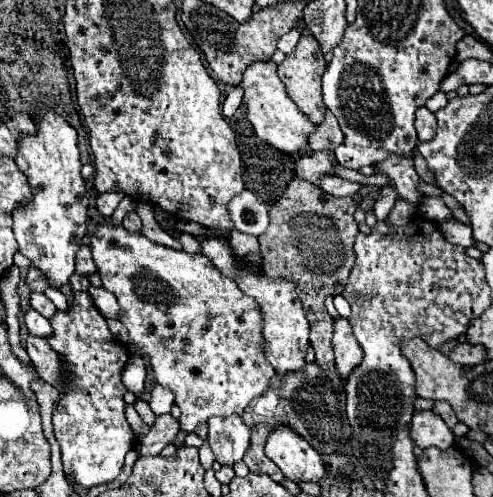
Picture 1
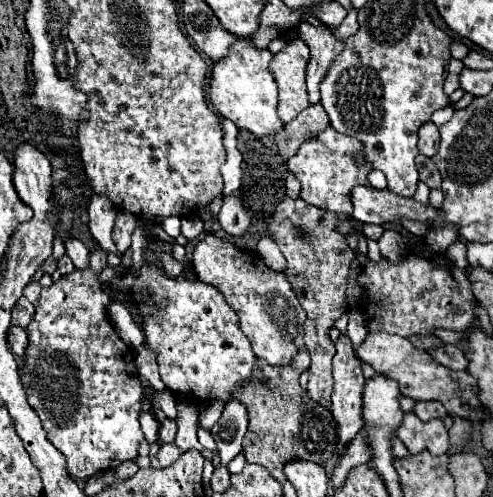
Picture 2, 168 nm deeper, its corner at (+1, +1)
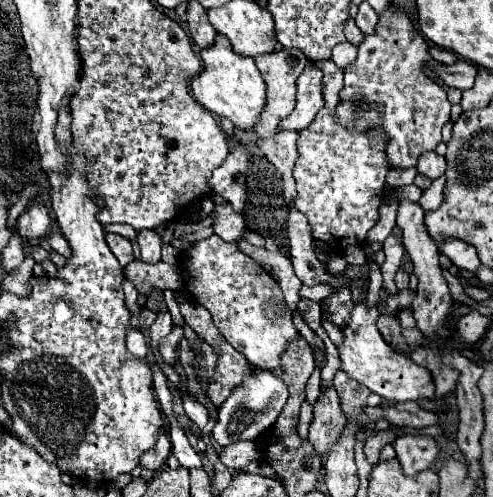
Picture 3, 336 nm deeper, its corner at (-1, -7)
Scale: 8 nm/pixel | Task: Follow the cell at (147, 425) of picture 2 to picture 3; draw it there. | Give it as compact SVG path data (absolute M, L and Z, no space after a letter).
M158 434L158 440L156 440L156 446L150 448L148 452L144 452L144 458L140 460L140 464L144 468L150 468L150 470L158 470L164 460L168 458L170 454L170 440L166 434Z

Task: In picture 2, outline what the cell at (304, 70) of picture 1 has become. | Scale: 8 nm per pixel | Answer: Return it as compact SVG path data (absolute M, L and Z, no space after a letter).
M294 38L272 56L270 74L278 84L278 118L286 124L308 108L306 94L306 64L308 46L304 40Z

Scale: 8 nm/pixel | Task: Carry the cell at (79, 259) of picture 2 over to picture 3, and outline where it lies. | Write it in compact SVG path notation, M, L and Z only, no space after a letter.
M52 232L52 234L48 234L48 242L50 242L52 250L56 250L58 254L62 254L64 258L70 258L70 256L72 256L72 248L70 248L68 240L66 240L60 232Z

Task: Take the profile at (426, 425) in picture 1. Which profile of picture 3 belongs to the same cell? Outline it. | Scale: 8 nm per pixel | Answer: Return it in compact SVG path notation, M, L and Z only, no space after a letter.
M416 434L396 438L394 450L396 458L402 464L404 474L408 476L414 476L416 472L430 468L440 454L440 446L432 436L416 436Z

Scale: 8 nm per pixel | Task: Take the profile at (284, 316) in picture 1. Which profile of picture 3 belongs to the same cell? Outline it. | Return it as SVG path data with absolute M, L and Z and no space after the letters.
M216 234L194 242L186 254L186 288L198 304L210 310L212 320L226 342L244 354L256 368L280 368L284 350L294 338L298 338L292 310L284 300L280 284L260 264L252 262L236 242L224 242Z

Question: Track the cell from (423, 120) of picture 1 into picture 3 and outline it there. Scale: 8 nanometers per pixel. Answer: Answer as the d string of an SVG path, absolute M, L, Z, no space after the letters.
M422 152L418 158L418 172L422 172L424 176L436 180L446 172L446 160L444 156L438 156L436 152Z

